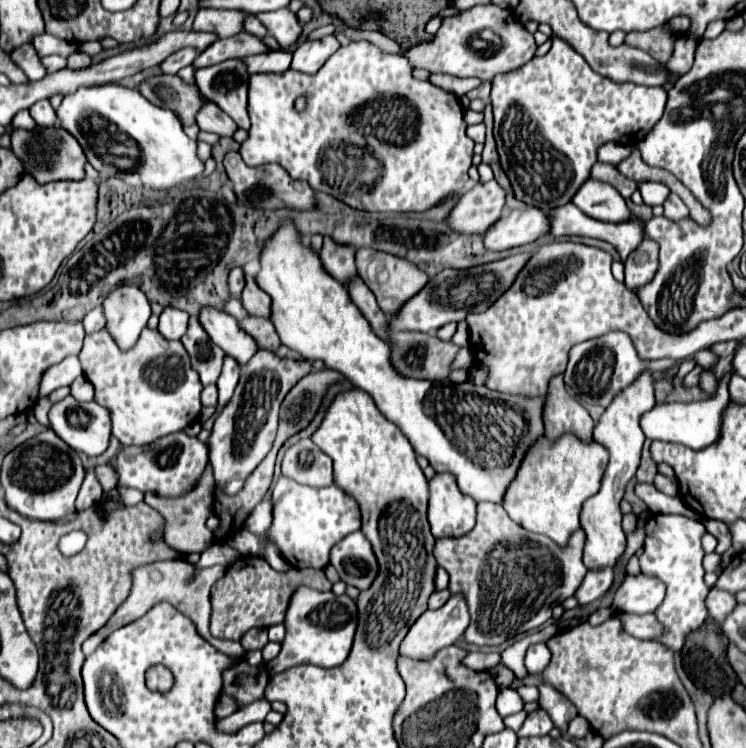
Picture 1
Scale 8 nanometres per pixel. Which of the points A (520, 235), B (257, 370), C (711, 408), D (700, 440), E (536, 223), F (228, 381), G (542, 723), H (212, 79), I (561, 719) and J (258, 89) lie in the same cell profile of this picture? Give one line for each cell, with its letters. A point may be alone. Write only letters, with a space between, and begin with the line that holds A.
A E
B
C D
F
G
H
I
J

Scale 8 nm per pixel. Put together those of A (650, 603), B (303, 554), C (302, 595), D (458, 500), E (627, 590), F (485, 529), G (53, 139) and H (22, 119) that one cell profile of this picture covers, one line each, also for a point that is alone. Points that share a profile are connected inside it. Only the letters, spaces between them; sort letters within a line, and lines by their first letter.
A E
B
C
D
F
G
H

